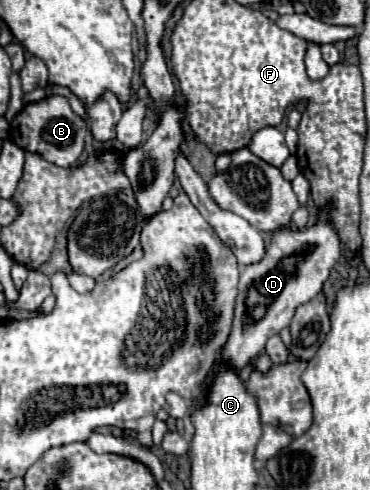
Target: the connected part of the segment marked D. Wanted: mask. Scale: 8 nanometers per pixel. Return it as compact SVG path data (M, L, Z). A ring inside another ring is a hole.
M318 212L318 224L308 230L280 228L272 234L272 244L266 250L266 258L258 266L246 266L240 272L238 298L234 310L234 324L228 342L222 348L220 360L240 372L246 364L256 360L264 350L270 336L280 334L298 306L310 302L322 292L330 268L338 262L340 248L338 232L328 224L326 212Z

